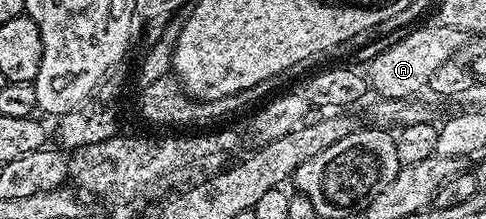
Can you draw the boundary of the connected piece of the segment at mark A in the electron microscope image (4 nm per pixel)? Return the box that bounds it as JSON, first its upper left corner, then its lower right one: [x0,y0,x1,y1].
[367,25,467,99]

